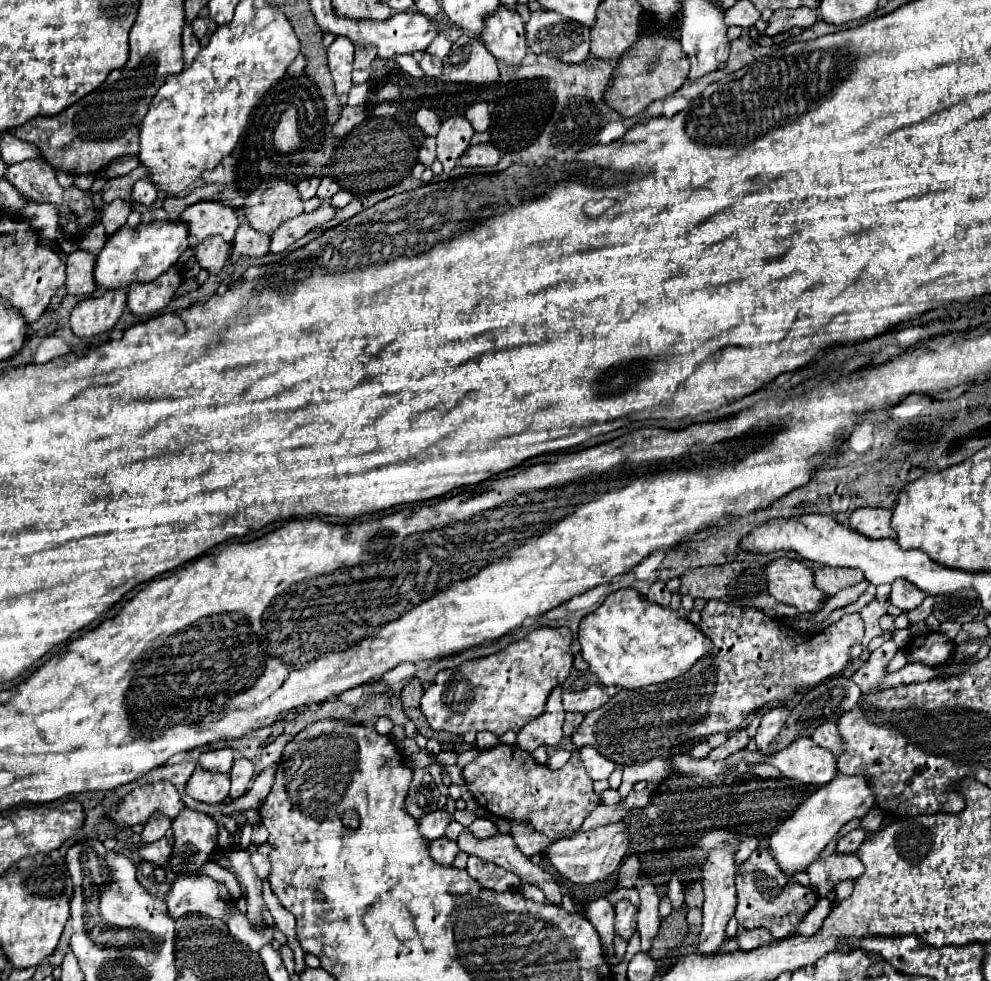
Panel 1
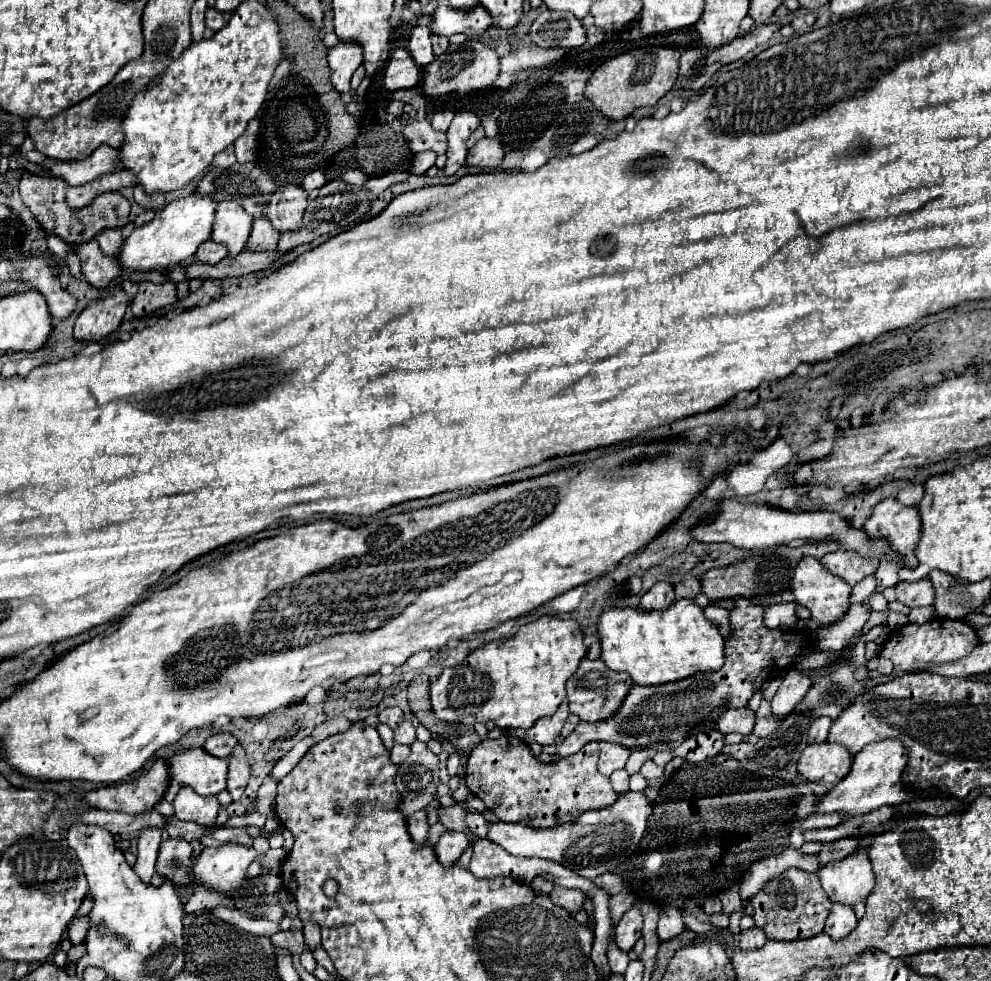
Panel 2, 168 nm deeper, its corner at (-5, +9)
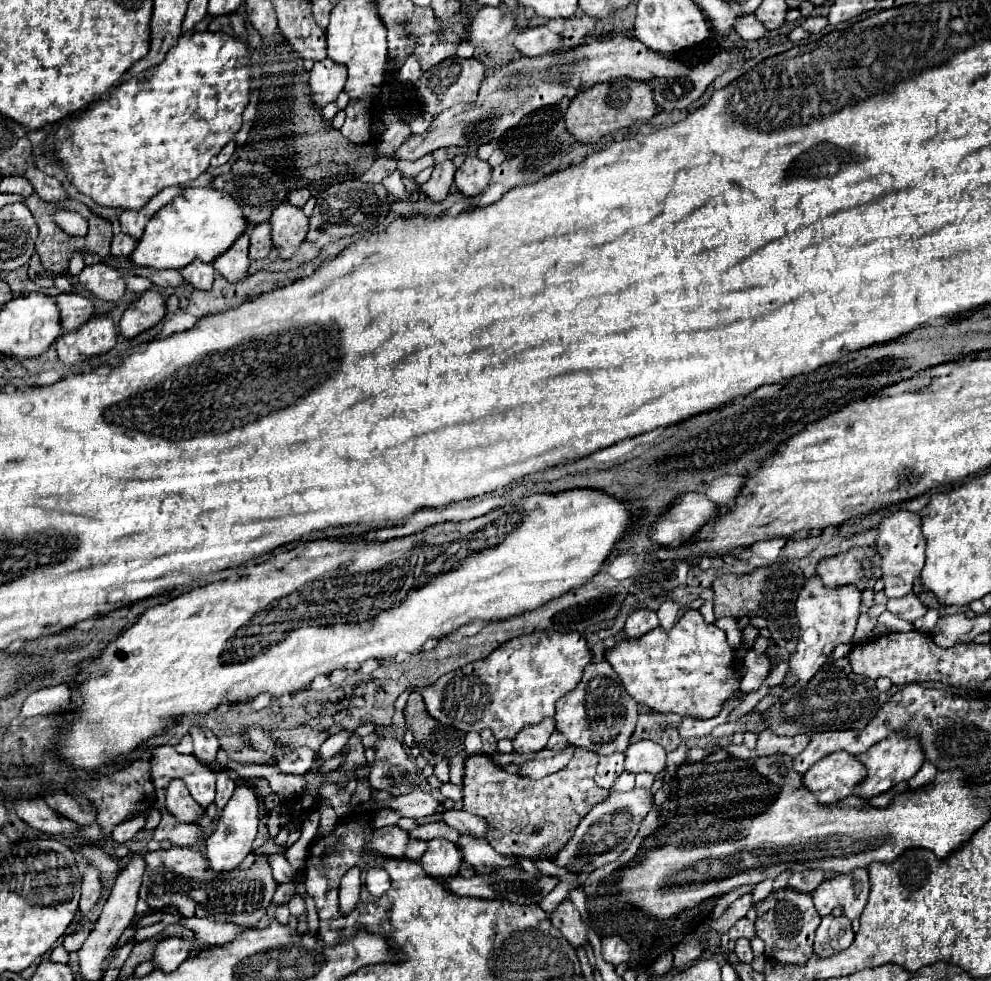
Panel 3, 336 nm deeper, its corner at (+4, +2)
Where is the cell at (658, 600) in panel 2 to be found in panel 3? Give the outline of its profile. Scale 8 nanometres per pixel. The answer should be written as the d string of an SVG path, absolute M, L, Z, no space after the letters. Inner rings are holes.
M635 610L625 624L625 636L627 638L641 638L643 634L651 632L653 628L659 626L657 612L653 610Z

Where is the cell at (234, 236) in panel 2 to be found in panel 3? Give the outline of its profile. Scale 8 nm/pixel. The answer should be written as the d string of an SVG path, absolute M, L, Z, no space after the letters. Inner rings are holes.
M243 234L225 254L221 254L213 262L213 266L225 280L229 280L231 284L237 284L249 276L251 260L247 252L249 252L249 234Z

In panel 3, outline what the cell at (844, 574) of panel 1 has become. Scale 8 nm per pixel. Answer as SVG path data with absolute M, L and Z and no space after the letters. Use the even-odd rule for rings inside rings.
M851 548L845 554L821 560L817 574L829 588L853 584L867 590L881 578L881 554L875 548Z

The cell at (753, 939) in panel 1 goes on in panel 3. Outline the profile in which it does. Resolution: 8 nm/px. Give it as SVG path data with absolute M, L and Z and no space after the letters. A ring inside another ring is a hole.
M747 938L737 940L735 954L737 954L737 960L741 960L741 964L751 964L751 960L753 960L753 952L751 952L751 944L749 944Z

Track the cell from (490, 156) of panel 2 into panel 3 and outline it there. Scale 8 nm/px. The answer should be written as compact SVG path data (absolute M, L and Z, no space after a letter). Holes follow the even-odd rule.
M467 156L463 166L455 172L455 184L457 190L463 196L477 196L481 194L491 178L491 166L477 158L477 156Z

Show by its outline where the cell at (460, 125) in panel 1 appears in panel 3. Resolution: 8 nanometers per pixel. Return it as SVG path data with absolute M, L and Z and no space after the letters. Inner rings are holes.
M447 160L447 162L439 164L437 170L433 170L431 178L421 186L421 192L431 200L441 202L449 194L449 188L453 184L453 176L455 176L455 166L451 160Z

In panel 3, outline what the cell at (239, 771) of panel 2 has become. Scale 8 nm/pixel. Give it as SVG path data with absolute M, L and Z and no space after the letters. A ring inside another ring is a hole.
M227 772L217 774L217 796L215 796L215 806L217 810L223 810L225 804L229 802L231 794L235 790L235 780Z

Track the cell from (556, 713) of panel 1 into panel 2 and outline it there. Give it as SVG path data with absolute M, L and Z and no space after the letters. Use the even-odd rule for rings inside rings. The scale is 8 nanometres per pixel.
M564 701L558 711L550 717L542 717L534 723L534 727L530 729L518 729L516 735L526 739L528 743L538 743L538 745L552 745L556 741L556 737L560 735L560 729L564 727L568 719L568 703Z

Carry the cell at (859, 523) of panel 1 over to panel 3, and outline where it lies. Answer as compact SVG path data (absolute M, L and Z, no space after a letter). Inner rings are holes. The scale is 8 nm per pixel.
M901 510L887 516L879 524L877 550L883 556L881 568L883 568L887 598L903 598L913 590L913 582L919 578L921 568L925 566L925 538L921 536L921 514Z

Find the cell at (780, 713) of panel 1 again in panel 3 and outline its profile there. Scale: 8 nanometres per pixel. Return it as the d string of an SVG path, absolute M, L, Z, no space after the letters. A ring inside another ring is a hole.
M809 578L797 598L797 620L799 620L799 642L797 648L791 652L789 658L789 674L799 676L795 688L807 684L813 674L829 660L833 648L837 644L849 644L855 634L857 618L861 614L861 590L853 586L841 588L827 588L823 586L821 578Z

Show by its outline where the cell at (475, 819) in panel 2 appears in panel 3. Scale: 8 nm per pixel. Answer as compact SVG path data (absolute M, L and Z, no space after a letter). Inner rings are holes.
M421 822L409 832L411 840L433 840L433 838L445 838L451 842L457 842L459 832L455 828L449 828L445 822Z

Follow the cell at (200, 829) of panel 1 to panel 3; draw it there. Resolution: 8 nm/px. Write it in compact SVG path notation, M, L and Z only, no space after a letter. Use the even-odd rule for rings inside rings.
M173 780L171 786L167 786L167 810L181 822L193 822L197 820L205 810L197 806L197 802L189 796L189 790L181 780Z

